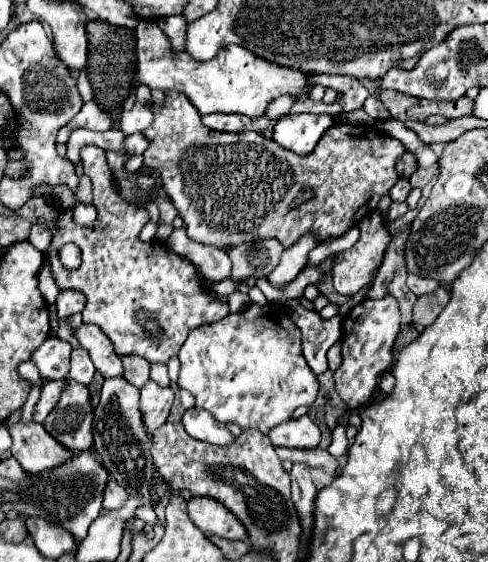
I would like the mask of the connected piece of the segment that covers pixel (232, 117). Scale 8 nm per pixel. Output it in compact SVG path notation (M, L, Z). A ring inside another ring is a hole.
M212 113L212 115L202 115L202 123L208 129L214 131L232 131L238 133L242 131L242 117L236 113Z

